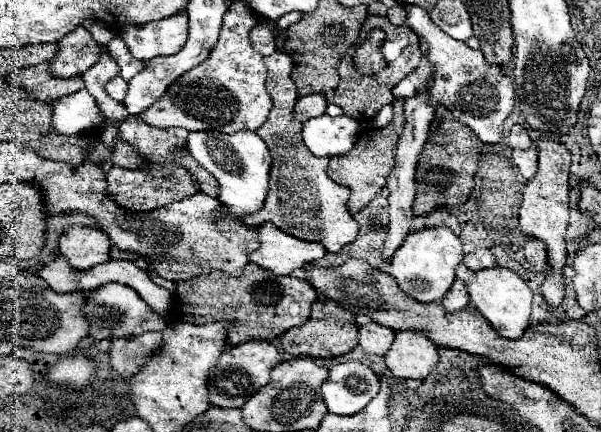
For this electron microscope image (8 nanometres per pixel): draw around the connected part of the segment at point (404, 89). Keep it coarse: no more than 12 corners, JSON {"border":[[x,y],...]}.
{"border":[[403,79],[395,89],[393,95],[411,97],[415,93],[415,85],[409,79]]}

